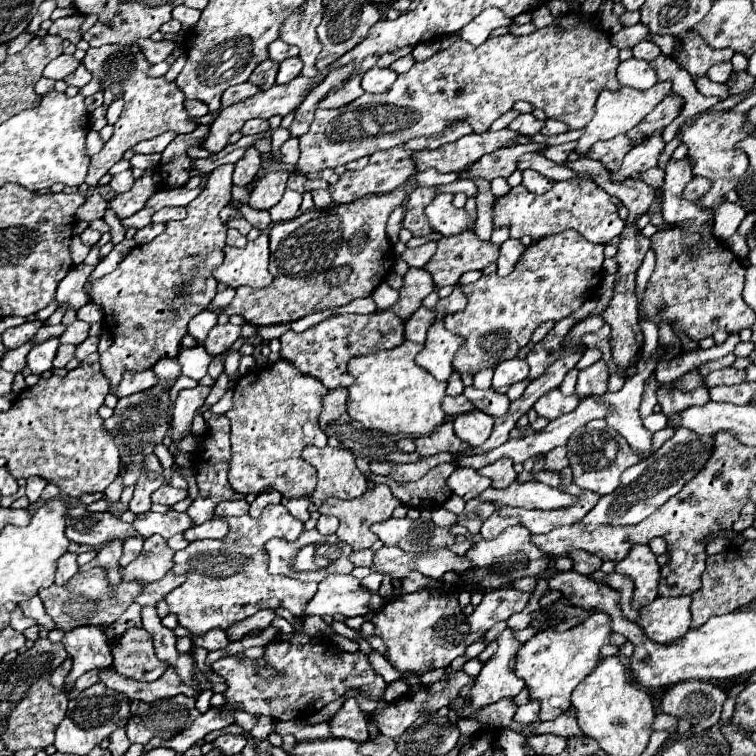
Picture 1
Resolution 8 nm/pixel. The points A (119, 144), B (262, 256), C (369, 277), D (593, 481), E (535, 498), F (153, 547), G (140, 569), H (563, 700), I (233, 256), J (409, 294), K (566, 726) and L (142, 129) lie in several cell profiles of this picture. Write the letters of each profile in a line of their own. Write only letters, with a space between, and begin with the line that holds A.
A L
B I
C
D
E
F G
H
J
K

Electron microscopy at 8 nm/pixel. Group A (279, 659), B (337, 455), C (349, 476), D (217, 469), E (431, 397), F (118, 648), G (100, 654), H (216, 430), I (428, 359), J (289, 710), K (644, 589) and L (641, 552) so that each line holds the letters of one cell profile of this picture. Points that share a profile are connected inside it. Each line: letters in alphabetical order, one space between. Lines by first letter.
A J
B C
D H
E
F
G
I
K L

